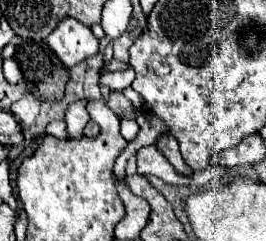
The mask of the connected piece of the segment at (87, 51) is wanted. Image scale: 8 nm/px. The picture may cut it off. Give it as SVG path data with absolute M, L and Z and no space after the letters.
M74 18L62 20L52 30L48 36L48 46L66 68L72 68L78 62L98 54L98 38L88 26L80 24Z

